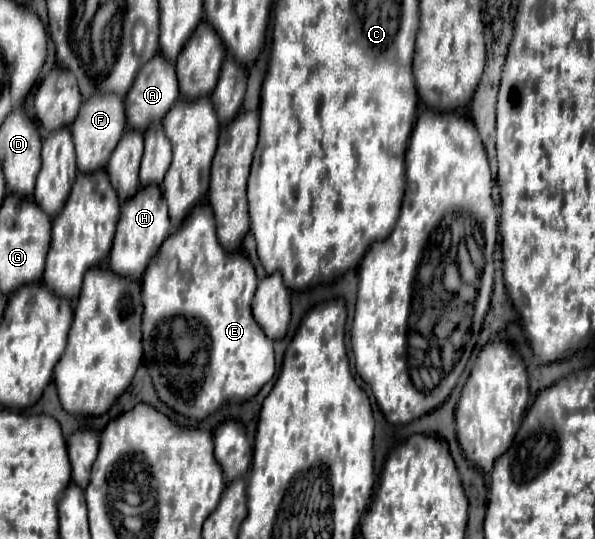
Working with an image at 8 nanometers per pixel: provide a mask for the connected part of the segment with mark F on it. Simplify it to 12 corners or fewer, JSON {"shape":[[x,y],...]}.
{"shape":[[96,92],[70,126],[78,172],[104,170],[126,130],[122,98]]}

